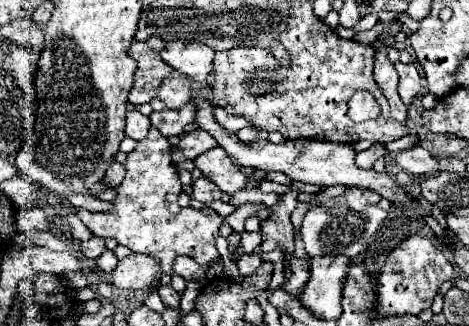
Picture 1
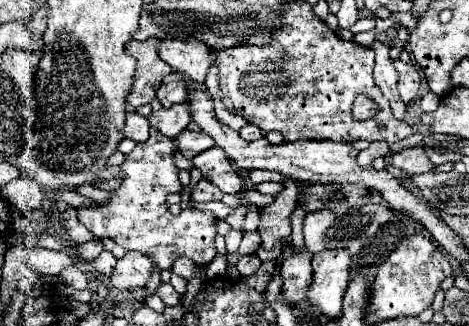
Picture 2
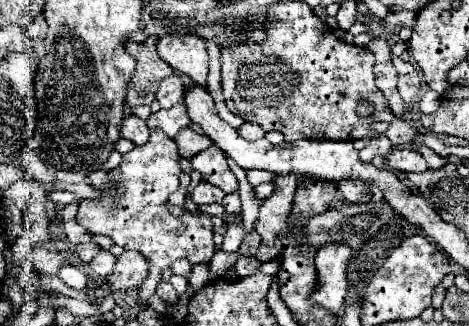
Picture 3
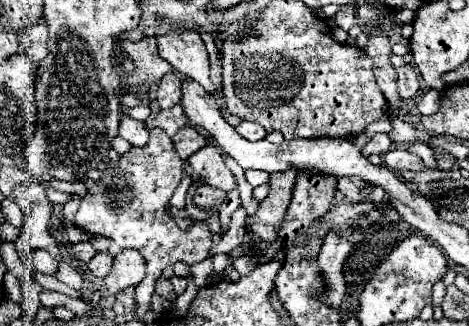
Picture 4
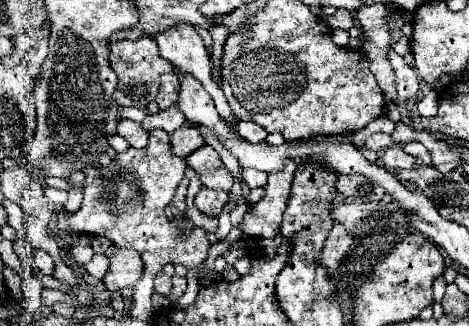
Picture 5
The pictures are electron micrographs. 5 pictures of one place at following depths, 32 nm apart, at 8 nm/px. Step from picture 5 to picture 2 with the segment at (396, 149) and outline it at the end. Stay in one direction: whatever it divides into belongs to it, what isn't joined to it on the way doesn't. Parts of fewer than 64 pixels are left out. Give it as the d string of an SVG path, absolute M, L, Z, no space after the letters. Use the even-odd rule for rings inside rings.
M406 148L406 150L394 152L390 156L390 166L400 168L406 174L424 174L424 172L436 170L422 148Z

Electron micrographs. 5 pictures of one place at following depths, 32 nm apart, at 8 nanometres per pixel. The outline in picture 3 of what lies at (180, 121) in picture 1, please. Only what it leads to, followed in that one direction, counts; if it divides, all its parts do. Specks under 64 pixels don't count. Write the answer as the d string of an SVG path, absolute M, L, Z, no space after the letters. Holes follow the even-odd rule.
M176 104L172 110L160 110L148 116L148 128L160 128L166 136L174 138L182 128L190 124L188 114L184 112L184 104Z

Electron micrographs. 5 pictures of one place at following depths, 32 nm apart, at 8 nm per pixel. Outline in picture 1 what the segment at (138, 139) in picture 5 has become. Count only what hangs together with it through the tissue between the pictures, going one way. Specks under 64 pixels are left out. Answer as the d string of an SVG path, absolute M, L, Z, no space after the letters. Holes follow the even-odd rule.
M130 108L126 112L126 136L132 140L144 140L148 136L148 128L150 128L150 120L148 116L140 114L136 108Z

